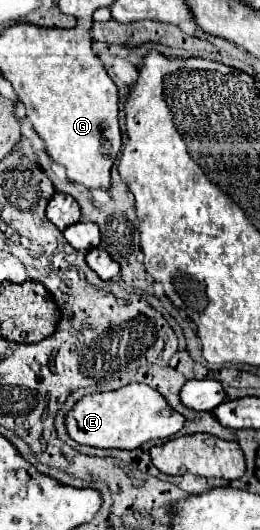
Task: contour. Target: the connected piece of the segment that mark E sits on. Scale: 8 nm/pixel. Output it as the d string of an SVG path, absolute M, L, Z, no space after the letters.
M127 384L113 392L89 394L81 398L65 416L67 432L75 442L121 450L135 450L149 440L175 436L185 426L185 422L187 418L169 408L167 400L147 384Z

